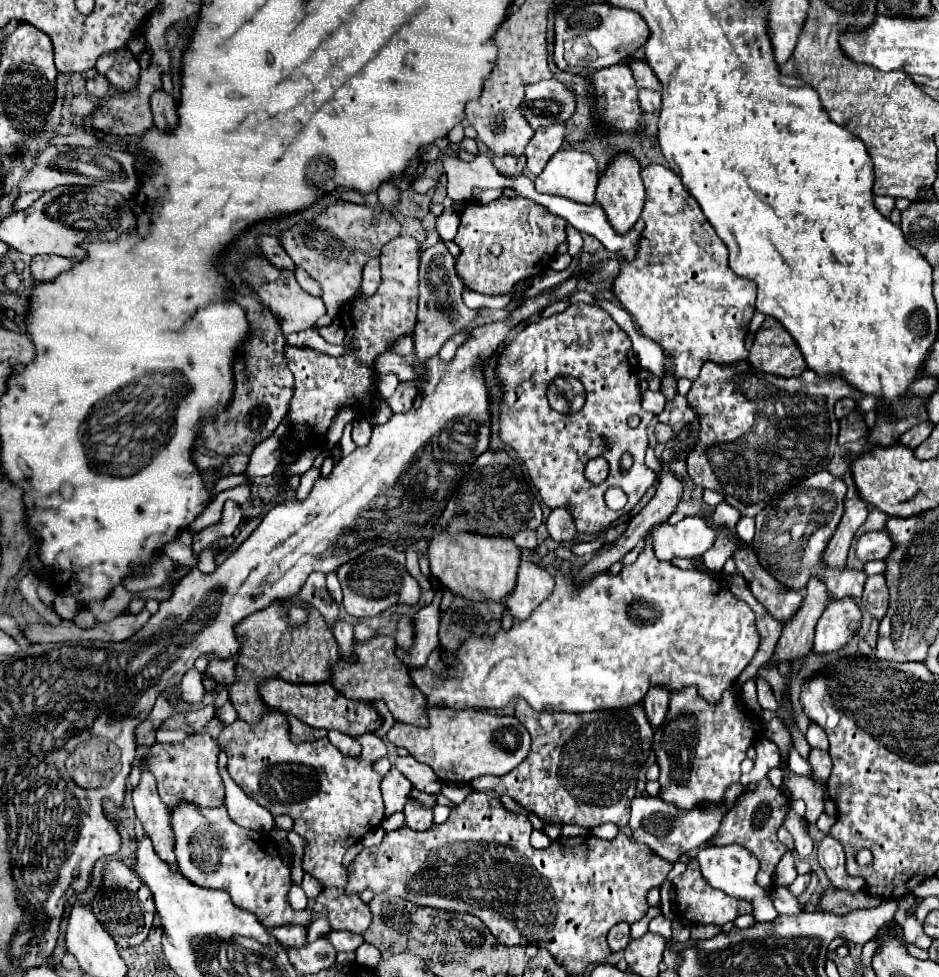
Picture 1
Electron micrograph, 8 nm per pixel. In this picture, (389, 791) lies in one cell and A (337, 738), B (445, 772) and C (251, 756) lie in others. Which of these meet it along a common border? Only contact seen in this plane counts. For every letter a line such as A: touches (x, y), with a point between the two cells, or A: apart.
A: apart
B: apart
C: touches (382, 797)

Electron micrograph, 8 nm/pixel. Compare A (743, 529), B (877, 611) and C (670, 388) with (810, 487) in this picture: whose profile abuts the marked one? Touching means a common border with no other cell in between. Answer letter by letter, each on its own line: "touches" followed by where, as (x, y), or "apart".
A: touches (754, 530)
B: touches (863, 587)
C: apart

